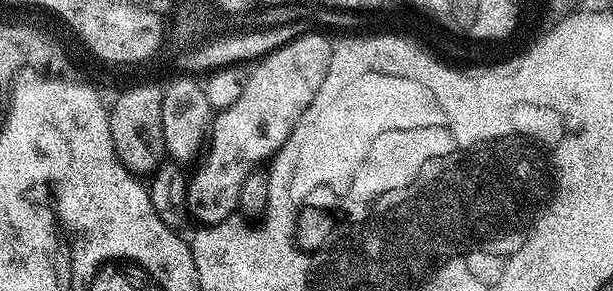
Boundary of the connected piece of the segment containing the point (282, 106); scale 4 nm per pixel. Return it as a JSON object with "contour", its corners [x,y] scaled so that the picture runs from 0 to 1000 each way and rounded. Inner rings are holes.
{"contour":[[[502,107],[424,199],[411,227],[414,237],[405,241],[396,326],[390,326],[390,340],[383,340],[377,368],[359,378],[349,399],[347,436],[338,474],[338,529],[331,546],[334,560],[326,574],[325,595],[316,608],[313,598],[308,660],[302,667],[307,742],[310,732],[318,756],[328,759],[321,766],[334,780],[359,773],[372,763],[374,732],[388,729],[390,656],[400,619],[411,595],[421,591],[440,546],[450,540],[462,491],[468,491],[475,450],[488,423],[494,381],[507,368],[507,340],[520,326],[520,299],[527,299],[527,271],[533,261],[533,230],[540,230],[545,158],[545,144],[535,141],[524,113],[529,110]]]}

